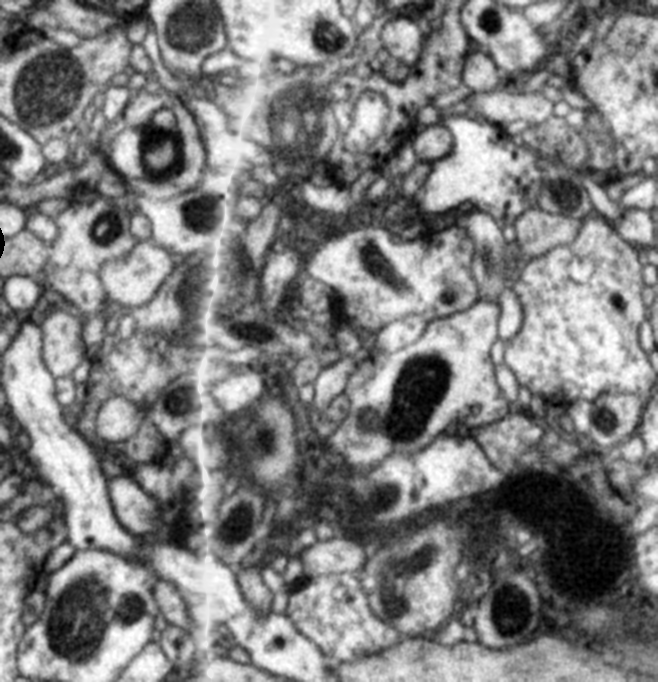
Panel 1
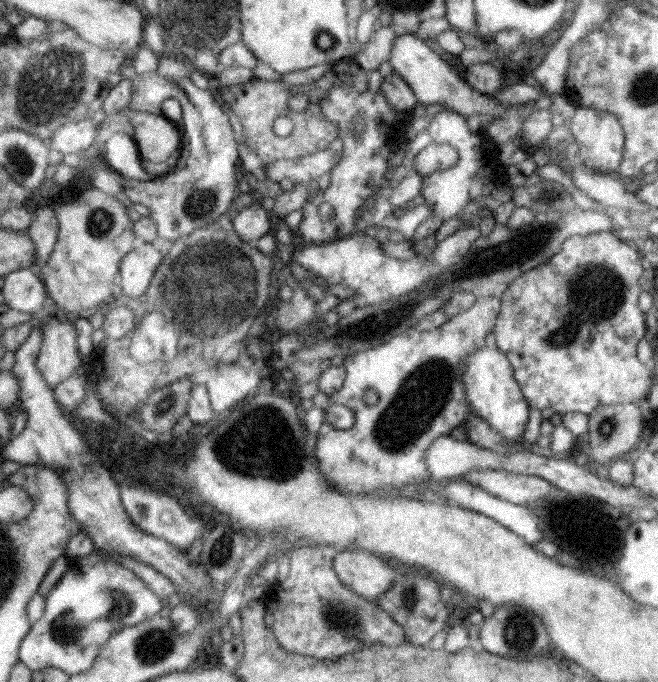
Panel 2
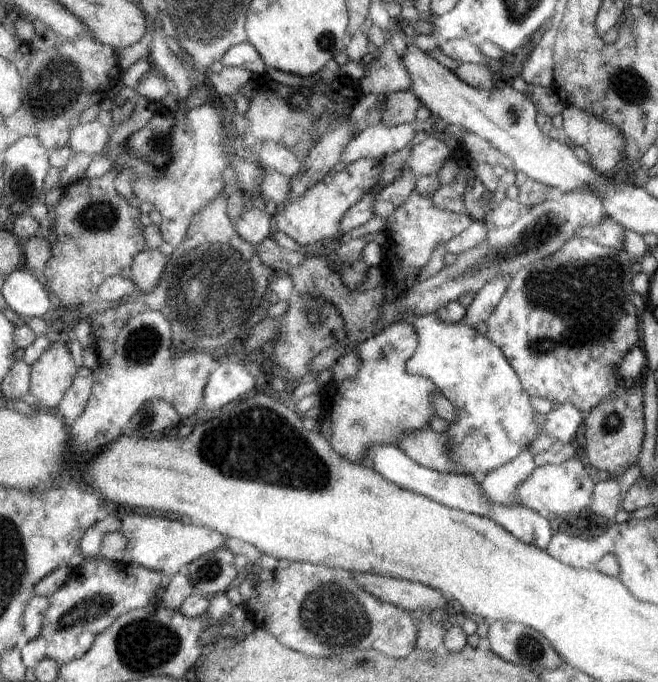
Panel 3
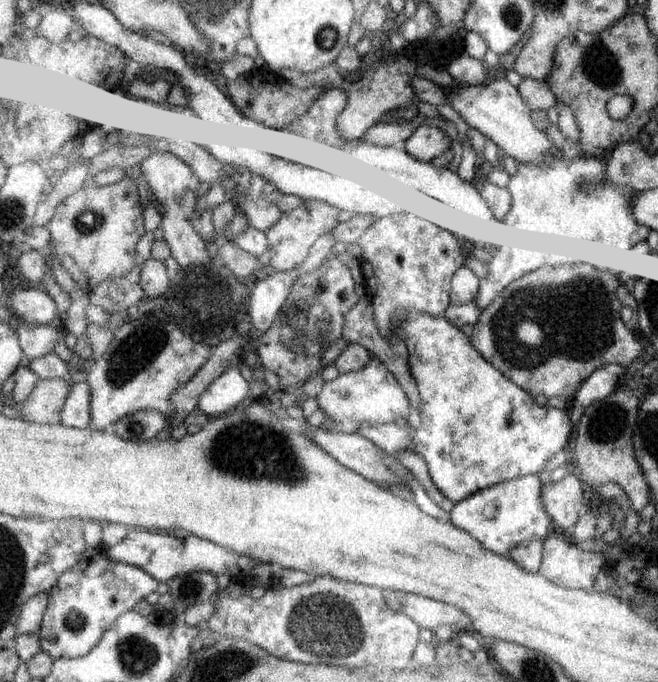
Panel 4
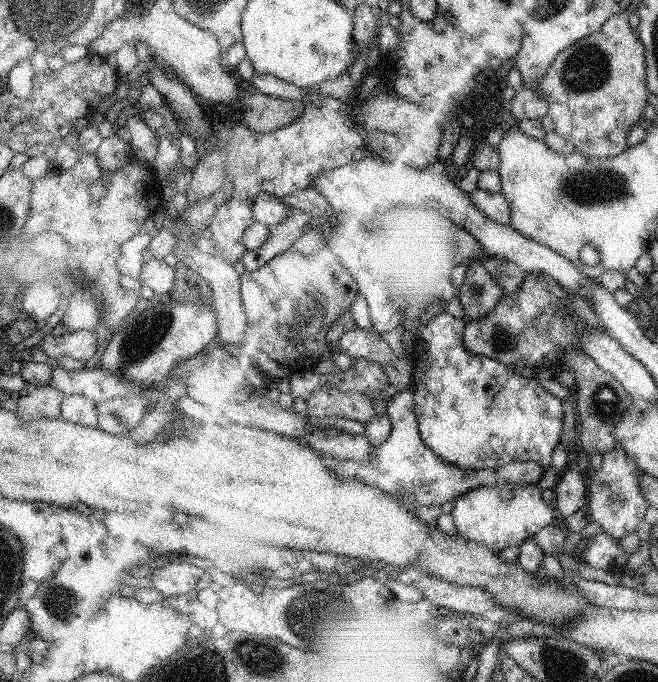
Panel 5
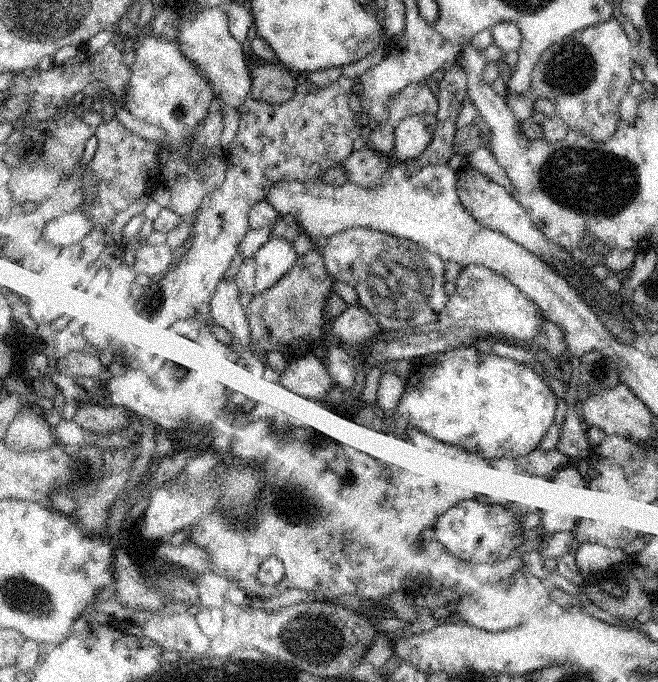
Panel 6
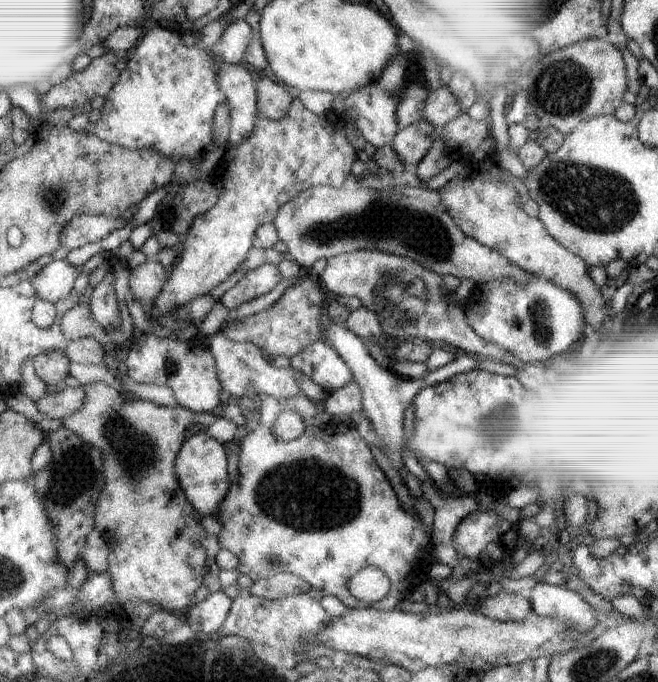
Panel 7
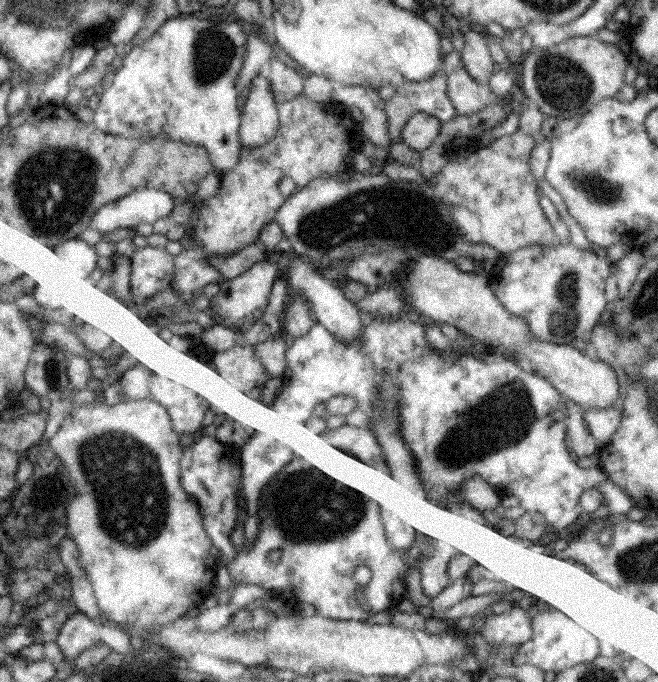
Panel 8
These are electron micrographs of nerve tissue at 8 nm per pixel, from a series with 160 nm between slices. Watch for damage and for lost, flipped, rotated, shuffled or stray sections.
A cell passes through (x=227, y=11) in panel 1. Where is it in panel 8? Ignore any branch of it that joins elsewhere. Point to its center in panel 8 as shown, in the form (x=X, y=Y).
(x=352, y=32)

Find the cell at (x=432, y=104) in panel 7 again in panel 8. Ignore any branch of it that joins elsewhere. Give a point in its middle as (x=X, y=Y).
(x=468, y=96)

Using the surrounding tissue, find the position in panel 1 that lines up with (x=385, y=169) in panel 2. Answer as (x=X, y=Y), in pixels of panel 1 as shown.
(x=386, y=162)

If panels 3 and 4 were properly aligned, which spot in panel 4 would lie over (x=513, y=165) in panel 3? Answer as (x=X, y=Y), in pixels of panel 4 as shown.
(x=515, y=157)

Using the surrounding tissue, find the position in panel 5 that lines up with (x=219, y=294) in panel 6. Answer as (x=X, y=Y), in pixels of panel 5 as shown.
(x=217, y=313)

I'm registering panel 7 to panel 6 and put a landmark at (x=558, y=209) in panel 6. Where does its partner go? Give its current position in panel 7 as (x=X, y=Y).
(x=560, y=221)

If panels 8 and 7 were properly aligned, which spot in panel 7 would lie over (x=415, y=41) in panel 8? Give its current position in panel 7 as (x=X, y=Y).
(x=407, y=54)

